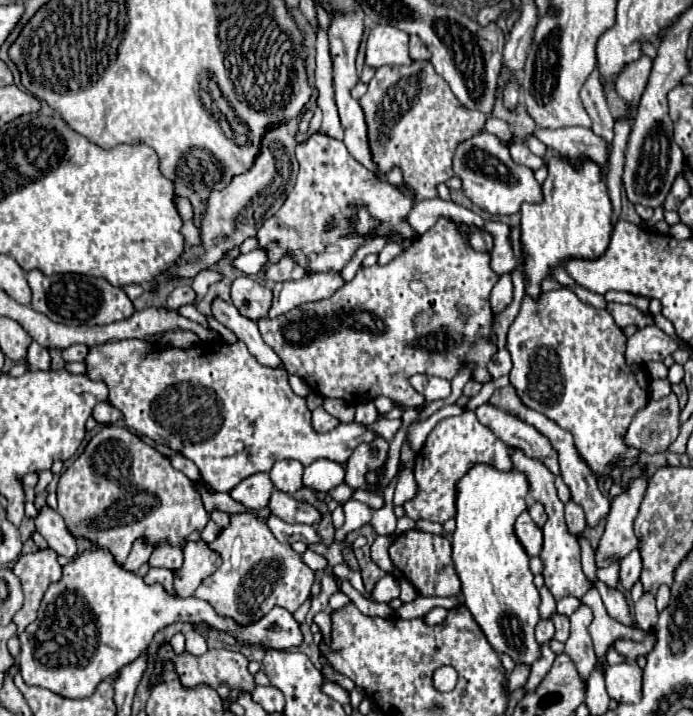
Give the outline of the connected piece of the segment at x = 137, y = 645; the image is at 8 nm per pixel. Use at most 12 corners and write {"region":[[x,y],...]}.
{"region":[[79,553],[21,633],[21,675],[91,697],[175,621],[295,647],[283,607],[239,627]]}

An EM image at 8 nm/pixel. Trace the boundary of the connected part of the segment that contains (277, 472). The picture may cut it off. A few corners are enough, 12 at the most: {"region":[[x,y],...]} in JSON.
{"region":[[279,461],[271,469],[275,489],[295,493],[303,487],[303,465]]}

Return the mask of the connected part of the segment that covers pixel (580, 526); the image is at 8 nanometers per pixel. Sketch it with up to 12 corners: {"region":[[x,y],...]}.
{"region":[[573,501],[565,505],[565,521],[571,535],[585,531],[585,513]]}

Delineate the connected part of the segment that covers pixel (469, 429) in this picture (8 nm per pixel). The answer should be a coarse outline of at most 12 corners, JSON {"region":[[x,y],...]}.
{"region":[[473,411],[429,433],[413,473],[415,521],[457,515],[457,481],[477,463],[513,471],[507,445]]}

